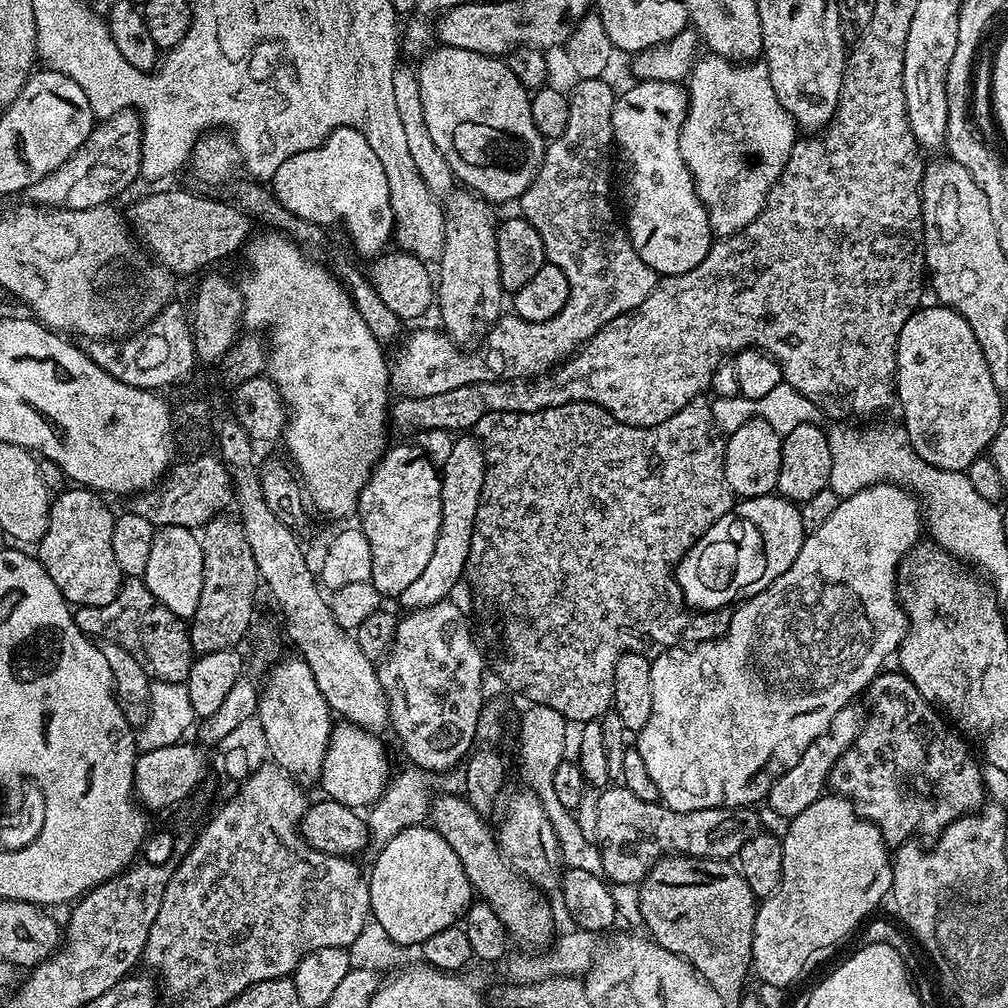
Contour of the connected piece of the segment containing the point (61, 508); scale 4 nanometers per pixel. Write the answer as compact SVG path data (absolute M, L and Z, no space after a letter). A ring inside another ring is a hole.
M68 486L55 493L48 509L48 525L46 534L38 542L38 559L40 565L54 578L54 586L58 586L69 605L82 608L101 608L106 602L114 602L120 592L122 573L118 561L114 559L114 522L116 516L108 509L108 504L103 495L90 488Z

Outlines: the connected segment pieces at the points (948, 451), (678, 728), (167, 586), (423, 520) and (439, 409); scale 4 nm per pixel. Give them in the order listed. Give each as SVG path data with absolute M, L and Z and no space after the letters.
M921 307L912 313L906 326L902 326L902 334L896 343L894 396L898 404L900 400L900 408L904 411L902 426L908 432L914 450L926 462L951 474L967 470L976 457L991 445L1000 429L1000 415L1004 408L1000 405L1002 393L994 386L994 378L990 378L990 366L986 366L982 346L978 346L978 338L974 338L970 322L966 322L966 318L952 308L935 307Z
M890 483L875 484L858 490L858 494L843 497L834 514L822 526L805 535L802 550L798 550L798 558L794 558L790 570L786 570L786 574L766 586L766 590L741 601L731 611L731 620L724 635L715 640L699 641L692 649L686 644L667 647L660 657L652 660L650 694L653 695L653 702L650 722L642 726L642 730L635 737L634 746L642 754L642 762L646 762L650 778L654 778L654 786L658 786L658 794L664 807L675 812L689 812L707 808L746 808L756 806L759 800L761 803L767 797L772 783L798 762L803 751L826 730L838 710L849 707L855 701L852 699L859 692L861 695L874 677L880 675L887 665L884 663L887 662L888 655L891 652L893 655L899 649L902 638L908 632L908 617L898 599L898 573L902 568L902 560L899 555L888 555L892 548L901 548L901 553L907 554L912 547L921 543L919 506L921 507L917 497L910 494L908 489Z
M166 525L157 527L154 542L150 549L150 558L146 561L143 582L179 620L188 622L195 617L198 610L198 598L202 598L202 570L204 569L204 555L200 545L200 536L193 529L182 526Z
M412 442L389 447L360 491L359 528L370 542L371 582L384 598L398 598L429 564L442 525L441 473Z
M534 378L516 380L498 379L494 382L472 383L470 385L424 398L399 397L389 409L391 427L398 430L399 439L407 439L416 432L430 430L452 431L452 434L473 429L477 422L490 413L536 413L544 407L538 402L538 381Z

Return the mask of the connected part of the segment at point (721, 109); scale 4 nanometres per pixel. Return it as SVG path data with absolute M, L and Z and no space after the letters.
M701 55L687 77L686 91L688 113L680 131L682 158L708 215L713 237L733 236L758 218L770 186L774 186L786 166L786 158L790 158L798 129L792 115L778 102L778 94L774 94L774 86L770 86L768 65L763 62L733 62L727 56Z

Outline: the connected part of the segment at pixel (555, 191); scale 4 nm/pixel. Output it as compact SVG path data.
M607 79L579 80L567 93L570 106L570 118L566 121L566 130L558 139L551 141L544 149L544 161L540 164L538 174L531 186L521 194L518 201L519 215L538 230L547 263L558 266L566 274L570 294L566 306L558 310L562 320L578 320L578 343L585 344L590 337L598 334L614 318L627 316L641 304L654 290L658 273L642 258L630 242L625 225L616 221L616 212L608 199L614 196L614 180L608 177L608 155L613 155L612 111L617 93L607 84Z

